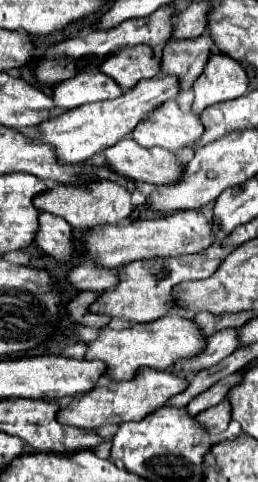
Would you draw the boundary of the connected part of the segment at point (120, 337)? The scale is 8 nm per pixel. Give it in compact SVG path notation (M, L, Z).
M170 313L158 321L142 323L130 329L114 331L108 325L102 327L100 337L92 343L88 343L86 359L98 359L108 365L108 377L114 381L130 381L138 375L138 369L142 367L154 367L154 369L170 369L180 359L192 359L198 357L206 347L206 335L202 329L190 321L180 317L178 313Z

